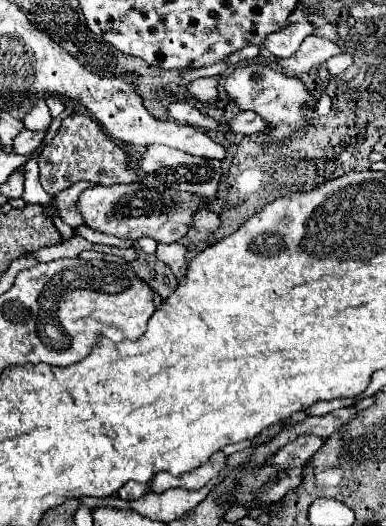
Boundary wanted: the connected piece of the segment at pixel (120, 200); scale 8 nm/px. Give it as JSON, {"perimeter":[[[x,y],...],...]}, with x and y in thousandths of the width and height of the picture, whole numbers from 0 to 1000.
{"perimeter":[[[326,348],[326,352],[249,352],[212,363],[202,375],[202,405],[218,413],[218,424],[259,443],[301,447],[311,454],[358,458],[363,451],[394,451],[409,462],[456,462],[466,458],[497,424],[497,409],[534,394],[539,378],[513,378],[492,367],[425,359],[425,352],[373,352],[373,348]]]}

